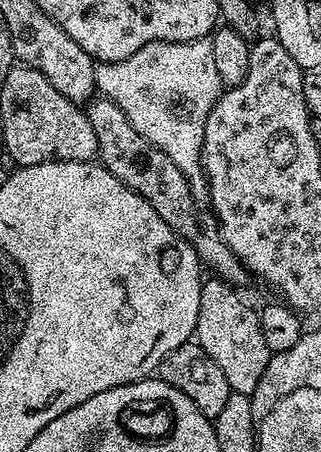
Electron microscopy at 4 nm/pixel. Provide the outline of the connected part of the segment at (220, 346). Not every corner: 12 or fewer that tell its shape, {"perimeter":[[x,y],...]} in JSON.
{"perimeter":[[202,283],[195,343],[252,397],[270,350],[258,309]]}

